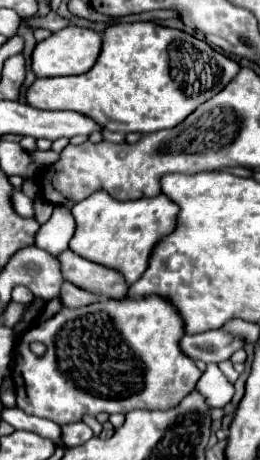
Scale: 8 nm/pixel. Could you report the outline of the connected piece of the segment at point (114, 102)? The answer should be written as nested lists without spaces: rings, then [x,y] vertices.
[[[150,21],[110,25],[102,37],[102,53],[88,73],[36,79],[28,89],[28,103],[36,109],[76,111],[96,121],[102,129],[118,133],[154,133],[182,123],[240,71],[238,63],[214,51],[206,41]]]

